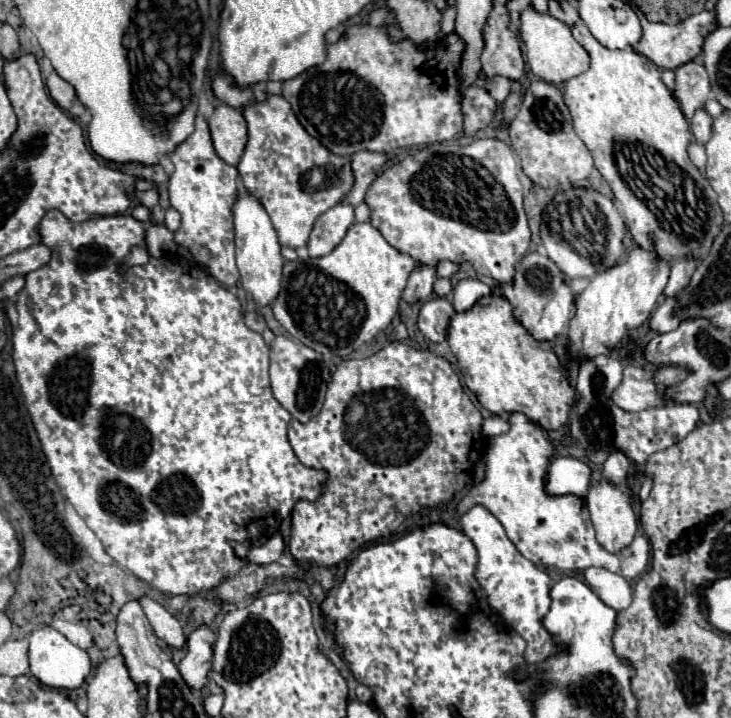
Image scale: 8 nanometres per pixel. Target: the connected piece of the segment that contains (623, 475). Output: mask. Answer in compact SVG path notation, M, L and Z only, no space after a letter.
M613 452L603 464L603 478L613 482L615 486L623 486L627 482L629 470L631 470L629 458L625 458L625 454L621 452Z

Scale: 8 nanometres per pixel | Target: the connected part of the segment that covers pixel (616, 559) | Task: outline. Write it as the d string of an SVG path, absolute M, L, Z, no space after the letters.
M525 414L509 416L509 432L493 436L485 446L485 478L475 484L457 504L457 516L463 516L473 506L487 508L505 528L509 540L517 550L537 566L553 566L559 570L585 570L589 566L607 568L625 580L633 580L647 570L649 564L649 540L637 536L631 546L621 554L609 554L599 548L595 530L585 510L585 500L577 496L549 498L543 492L545 470L555 454L547 432Z

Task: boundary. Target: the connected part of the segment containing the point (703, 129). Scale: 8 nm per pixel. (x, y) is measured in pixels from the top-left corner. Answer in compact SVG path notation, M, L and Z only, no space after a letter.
M699 108L693 114L693 118L691 118L691 132L693 132L693 136L697 138L699 144L705 144L709 140L711 124L713 124L713 118L703 108Z

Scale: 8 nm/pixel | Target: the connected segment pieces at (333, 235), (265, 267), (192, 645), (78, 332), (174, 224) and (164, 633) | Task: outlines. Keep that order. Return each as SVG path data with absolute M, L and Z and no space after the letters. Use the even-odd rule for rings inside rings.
M337 204L333 208L329 208L327 212L323 212L317 222L313 224L309 242L307 242L307 250L311 258L319 258L329 254L345 236L347 228L355 222L353 216L353 206L345 206L345 204Z
M241 192L235 206L235 246L237 246L237 268L241 274L241 286L245 292L251 294L251 298L259 306L271 306L281 290L281 270L283 270L283 256L281 256L281 244L277 242L277 232L265 212L265 208L247 192Z
M201 624L187 636L187 656L179 662L181 676L191 688L201 690L207 684L207 676L213 662L215 632L211 626Z
M49 210L39 222L41 244L51 250L51 260L25 276L25 286L17 294L17 312L19 320L13 329L12 359L15 365L17 382L21 384L25 408L31 416L31 422L37 430L43 454L51 466L51 474L61 490L61 494L71 502L77 514L87 522L87 526L103 542L109 556L133 572L139 580L147 582L163 594L183 594L197 596L205 594L223 580L235 576L239 570L251 566L245 558L239 558L233 550L237 542L263 544L269 536L277 534L281 522L291 514L297 500L313 502L321 496L327 482L327 470L309 468L297 462L293 448L287 440L287 426L291 414L273 398L269 384L269 348L263 342L261 334L245 326L241 304L235 294L207 274L197 264L183 264L171 256L153 258L143 266L129 266L123 270L123 260L131 248L147 248L145 244L145 224L133 216L115 214L115 216L93 216L85 222L71 222L59 210ZM53 284L59 284L59 290L53 294Z
M172 207L168 208L165 212L164 219L165 226L171 231L175 232L181 225L180 214Z
M141 596L139 604L143 606L143 612L145 612L151 628L155 630L155 634L161 640L165 640L173 648L179 648L185 644L185 636L183 636L183 630L181 630L177 618L173 614L169 614L163 604L155 602L149 596Z

